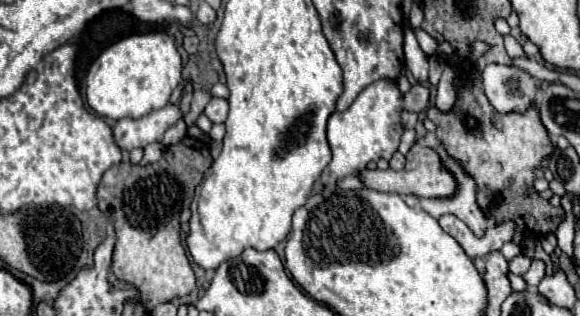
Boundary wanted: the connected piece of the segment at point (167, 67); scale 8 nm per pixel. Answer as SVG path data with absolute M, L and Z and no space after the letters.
M149 32L127 36L103 50L90 65L85 77L87 104L99 116L113 120L143 118L145 114L169 104L171 92L181 82L181 68L181 56L169 34Z

